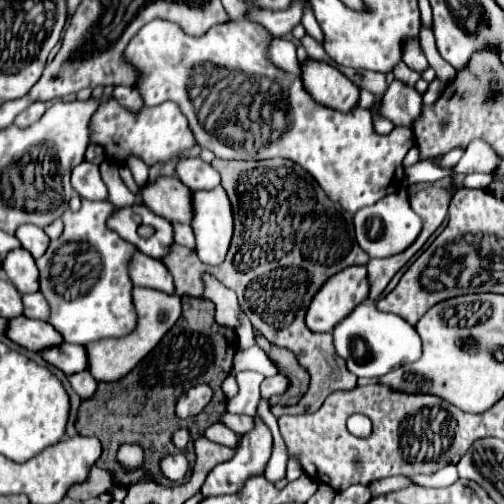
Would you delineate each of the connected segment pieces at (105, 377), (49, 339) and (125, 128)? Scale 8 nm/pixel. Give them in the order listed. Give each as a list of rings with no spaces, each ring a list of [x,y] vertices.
[[[134,287],[132,289],[132,303],[136,307],[136,315],[138,315],[138,323],[136,329],[132,333],[128,333],[126,337],[120,339],[100,339],[96,343],[88,343],[88,371],[92,373],[92,377],[96,381],[116,381],[122,375],[126,375],[128,371],[132,371],[136,367],[136,363],[140,359],[144,359],[152,347],[156,347],[156,343],[160,343],[160,339],[166,335],[166,331],[178,321],[182,305],[180,299],[176,295],[168,295],[162,291],[152,291],[152,289],[144,289],[144,287]]]
[[[24,315],[8,321],[6,337],[28,351],[42,351],[62,343],[60,333],[56,333],[52,325],[46,321],[32,321]]]
[[[108,99],[92,117],[92,143],[102,145],[106,159],[122,165],[130,153],[142,157],[146,165],[152,165],[162,159],[170,159],[180,151],[186,151],[196,145],[196,139],[188,127],[188,119],[180,113],[174,103],[162,103],[158,107],[144,107],[140,113],[130,113],[118,101]]]

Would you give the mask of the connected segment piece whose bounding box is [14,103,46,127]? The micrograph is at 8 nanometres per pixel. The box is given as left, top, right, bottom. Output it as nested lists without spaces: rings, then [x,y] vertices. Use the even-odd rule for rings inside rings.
[[[32,103],[24,113],[20,113],[20,115],[16,117],[14,125],[18,125],[18,127],[28,127],[28,125],[32,125],[34,121],[38,121],[38,119],[44,115],[44,111],[46,111],[46,105],[44,105],[44,103]]]

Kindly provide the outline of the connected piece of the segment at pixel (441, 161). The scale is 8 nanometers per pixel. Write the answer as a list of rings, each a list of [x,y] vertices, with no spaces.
[[[455,148],[448,152],[445,155],[435,157],[436,161],[440,167],[449,169],[454,167],[458,161],[460,161],[461,157],[463,156],[464,150],[462,148]]]

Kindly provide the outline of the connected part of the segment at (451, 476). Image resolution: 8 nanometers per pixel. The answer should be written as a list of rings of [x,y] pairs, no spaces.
[[[448,465],[432,475],[410,475],[408,479],[420,487],[444,487],[444,485],[452,485],[458,479],[458,473],[454,465]]]

